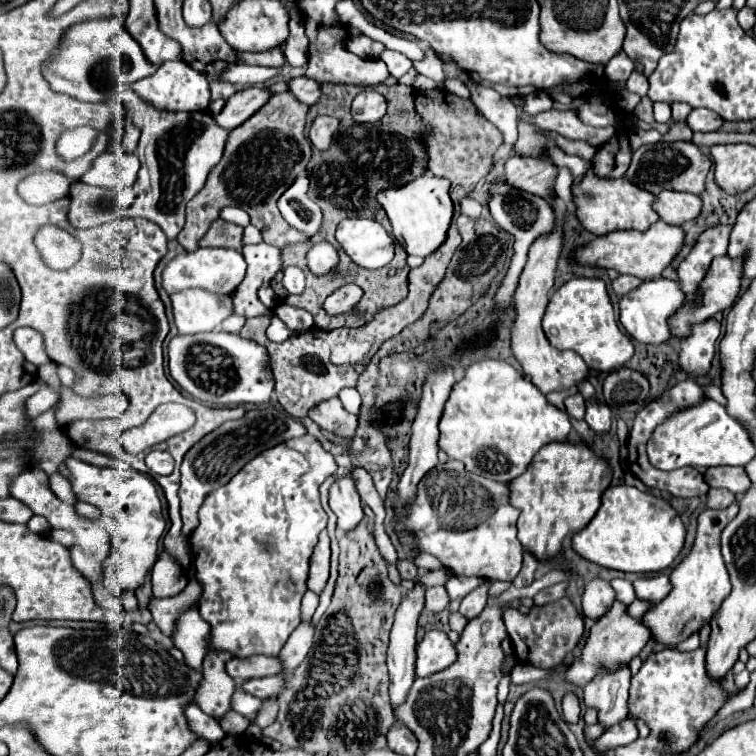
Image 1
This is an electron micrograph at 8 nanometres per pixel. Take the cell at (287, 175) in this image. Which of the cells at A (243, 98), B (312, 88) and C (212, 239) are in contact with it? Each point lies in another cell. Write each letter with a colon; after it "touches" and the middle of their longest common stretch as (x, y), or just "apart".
A: touches (251, 116)
B: touches (296, 99)
C: touches (207, 230)

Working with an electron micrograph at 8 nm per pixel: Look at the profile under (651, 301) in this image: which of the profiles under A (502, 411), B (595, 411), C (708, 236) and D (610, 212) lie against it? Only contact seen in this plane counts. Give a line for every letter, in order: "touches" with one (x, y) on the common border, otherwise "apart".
A: apart
B: apart
C: touches (682, 292)
D: apart

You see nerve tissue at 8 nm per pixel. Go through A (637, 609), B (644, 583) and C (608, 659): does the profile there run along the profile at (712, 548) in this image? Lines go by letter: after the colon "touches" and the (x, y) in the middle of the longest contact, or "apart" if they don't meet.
A: touches (646, 611)
B: touches (670, 589)
C: touches (648, 628)

